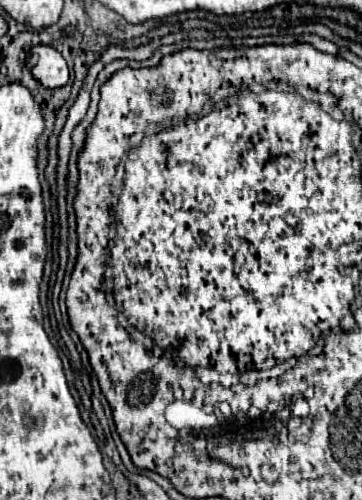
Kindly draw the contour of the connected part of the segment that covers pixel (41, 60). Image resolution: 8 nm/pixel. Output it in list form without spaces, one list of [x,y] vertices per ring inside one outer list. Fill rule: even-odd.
[[[38,44],[32,48],[36,64],[30,64],[30,74],[44,88],[60,88],[68,82],[68,66],[58,50],[52,46]]]

